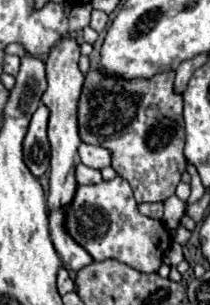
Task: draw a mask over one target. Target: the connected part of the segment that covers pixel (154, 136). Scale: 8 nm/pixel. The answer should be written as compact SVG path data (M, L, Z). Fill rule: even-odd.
M92 69L86 75L80 105L78 105L80 137L84 143L108 147L112 151L112 167L126 179L134 191L136 203L166 201L174 195L182 173L186 171L184 149L184 119L182 119L182 97L174 93L174 71L160 73L152 79L116 79L104 75L100 69Z

